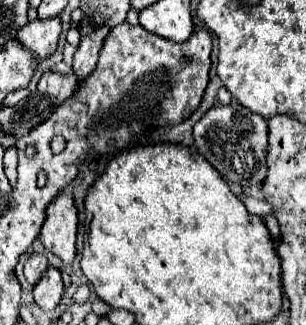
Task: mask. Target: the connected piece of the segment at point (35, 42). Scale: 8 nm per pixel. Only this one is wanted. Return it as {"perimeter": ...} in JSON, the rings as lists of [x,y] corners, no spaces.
{"perimeter":[[[59,18],[33,20],[33,22],[27,22],[17,32],[17,42],[21,42],[21,46],[29,50],[37,62],[41,62],[55,52],[59,34],[61,34]]]}

